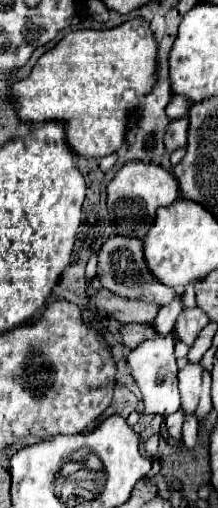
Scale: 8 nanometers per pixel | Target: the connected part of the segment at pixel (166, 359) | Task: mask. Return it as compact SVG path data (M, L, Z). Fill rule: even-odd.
M163 336L163 338L151 338L137 346L133 352L129 352L129 368L139 384L139 390L143 394L143 414L163 414L169 416L171 412L179 410L179 388L177 388L177 364L173 356L175 338Z

